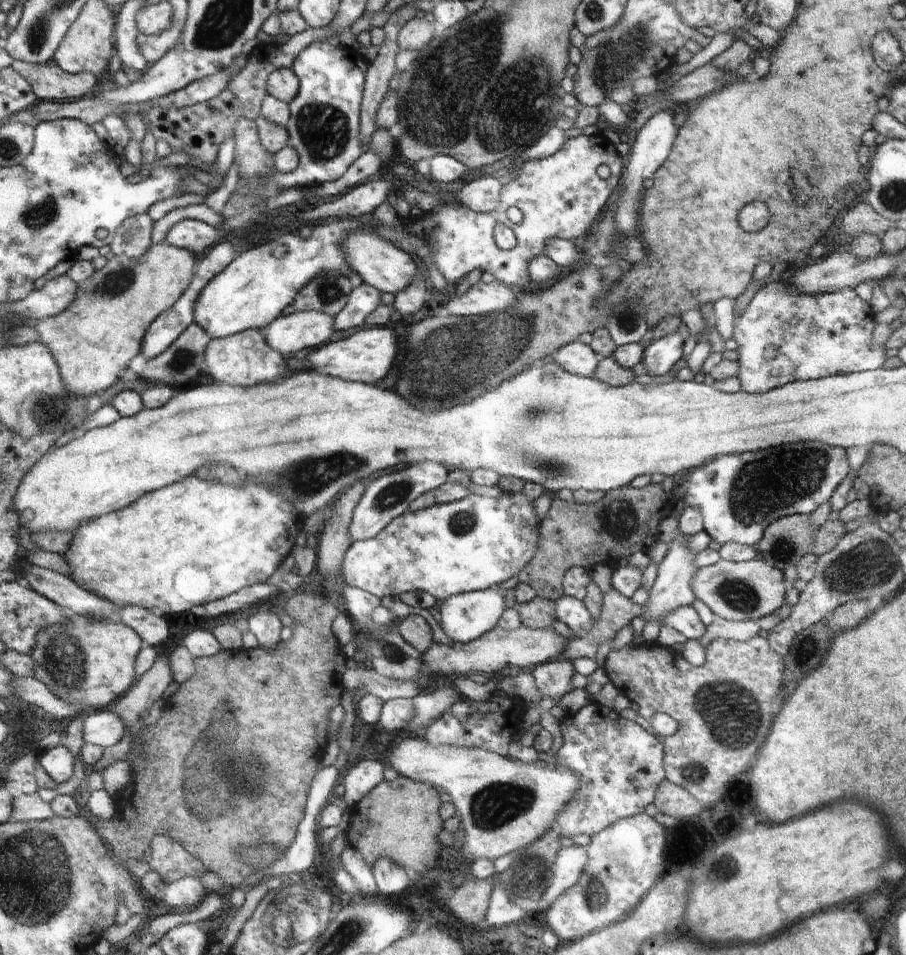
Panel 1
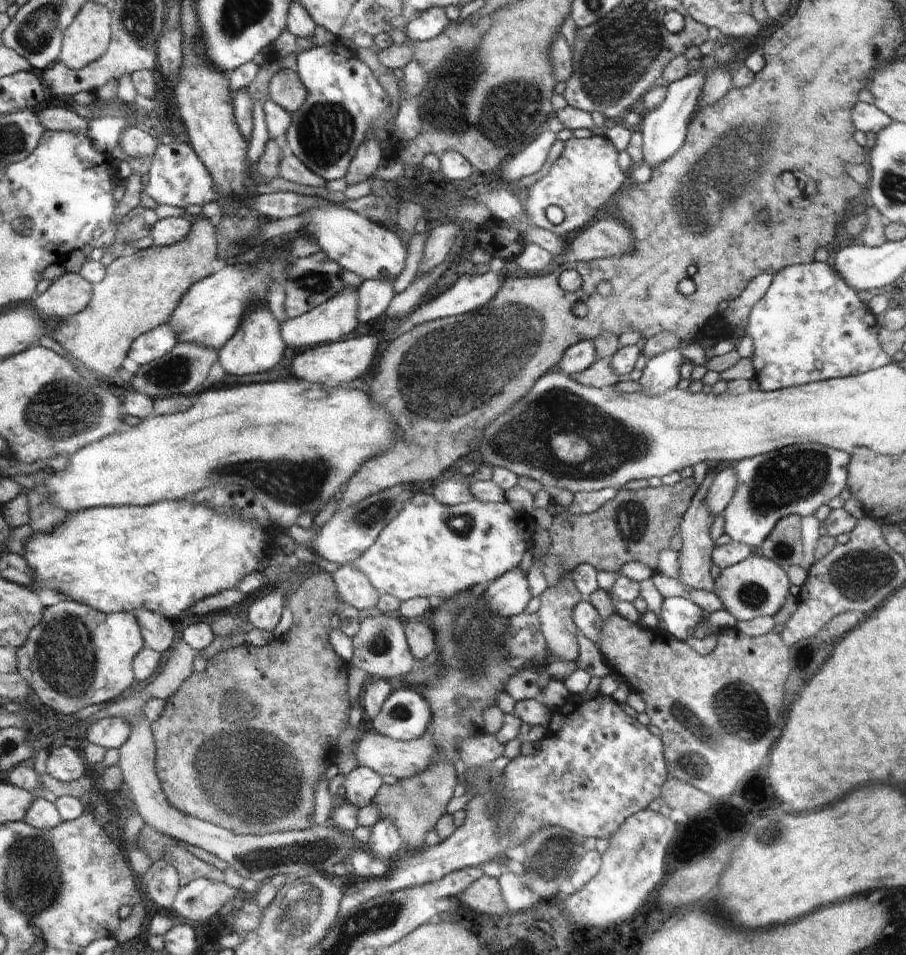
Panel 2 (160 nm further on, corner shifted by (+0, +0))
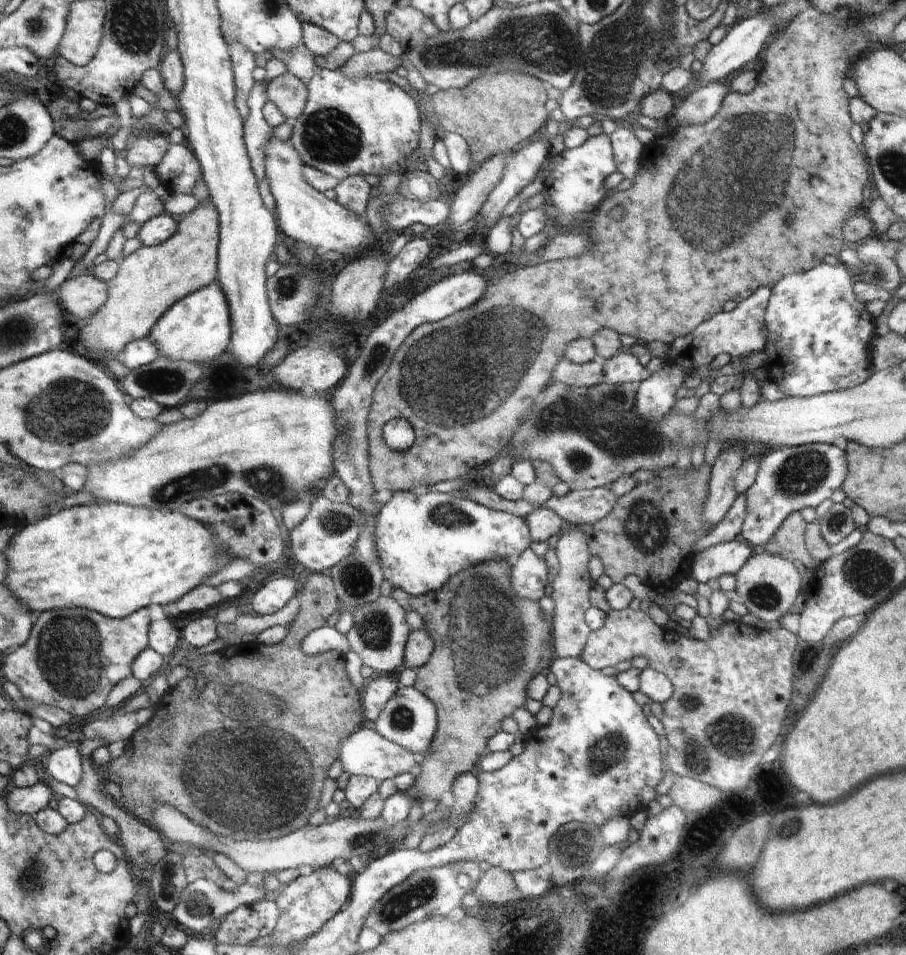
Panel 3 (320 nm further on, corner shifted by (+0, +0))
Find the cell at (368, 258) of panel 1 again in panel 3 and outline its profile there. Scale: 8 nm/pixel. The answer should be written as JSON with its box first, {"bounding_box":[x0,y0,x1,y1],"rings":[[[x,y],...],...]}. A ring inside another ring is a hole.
{"bounding_box":[266,136,387,258],"rings":[[[272,136],[266,154],[266,178],[276,203],[278,222],[287,240],[291,243],[304,242],[323,252],[335,250],[354,258],[374,252],[377,247],[387,246],[387,240],[377,236],[366,216],[357,215],[310,186],[305,178],[306,164],[290,139],[280,140]]]}

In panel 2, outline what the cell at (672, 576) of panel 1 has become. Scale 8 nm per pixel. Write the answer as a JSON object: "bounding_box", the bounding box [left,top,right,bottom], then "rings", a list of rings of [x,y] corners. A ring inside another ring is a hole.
{"bounding_box":[678,466,717,592],"rings":[[[712,466],[710,472],[708,472],[704,480],[699,484],[696,494],[694,494],[689,507],[685,510],[679,526],[679,534],[680,538],[682,538],[682,549],[679,556],[681,575],[678,579],[692,588],[702,589],[707,592],[714,592],[714,590],[716,590],[715,580],[712,579],[710,575],[713,563],[711,556],[713,548],[716,546],[710,537],[710,526],[712,526],[716,516],[709,511],[705,503],[705,496],[716,473],[717,467]]]}

